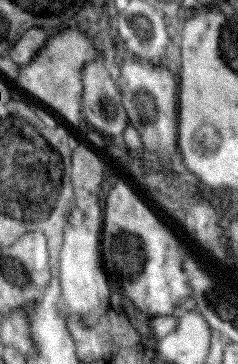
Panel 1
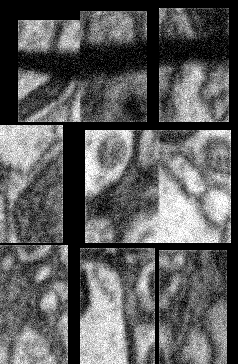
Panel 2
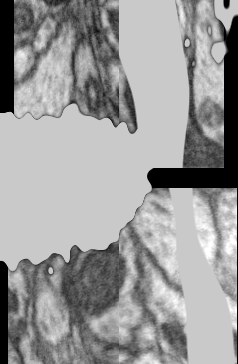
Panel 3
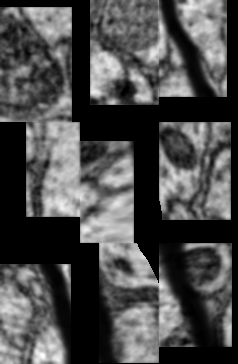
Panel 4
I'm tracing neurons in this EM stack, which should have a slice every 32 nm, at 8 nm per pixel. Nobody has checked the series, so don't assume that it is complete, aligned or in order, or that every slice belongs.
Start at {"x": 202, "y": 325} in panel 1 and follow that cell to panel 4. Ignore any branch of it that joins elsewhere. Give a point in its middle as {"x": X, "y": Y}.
{"x": 179, "y": 86}

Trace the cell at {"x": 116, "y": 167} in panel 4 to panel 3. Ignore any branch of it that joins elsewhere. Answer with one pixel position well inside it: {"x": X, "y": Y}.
{"x": 44, "y": 35}

